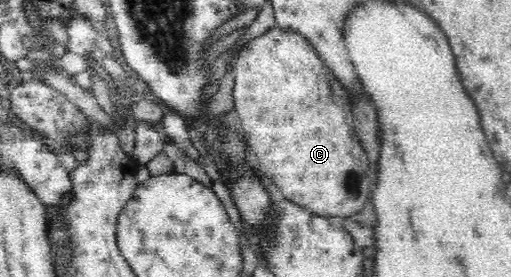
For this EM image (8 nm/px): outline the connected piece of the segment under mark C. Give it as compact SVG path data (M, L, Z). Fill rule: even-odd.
M271 28L242 48L234 63L233 72L234 108L250 145L252 165L258 163L260 170L265 171L266 177L272 181L279 194L313 214L340 222L361 211L371 195L372 179L367 153L357 139L351 107L343 97L335 97L331 85L327 83L325 67L315 49L307 43L307 38L297 32Z

